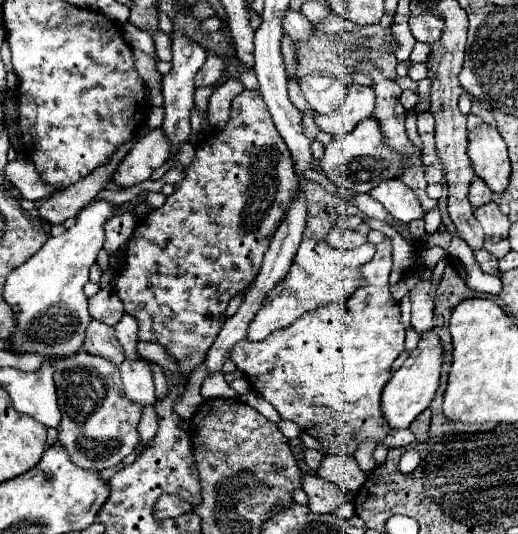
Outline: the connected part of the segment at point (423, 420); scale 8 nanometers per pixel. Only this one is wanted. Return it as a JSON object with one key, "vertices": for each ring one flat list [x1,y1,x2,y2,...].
{"vertices":[[426,408,426,410,410,424,410,430,414,432,414,436,416,436,418,442,422,442,422,440,428,438,428,426,430,426,430,410]]}

